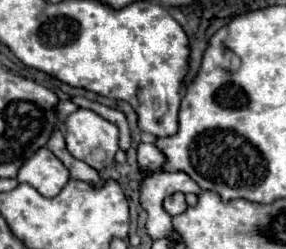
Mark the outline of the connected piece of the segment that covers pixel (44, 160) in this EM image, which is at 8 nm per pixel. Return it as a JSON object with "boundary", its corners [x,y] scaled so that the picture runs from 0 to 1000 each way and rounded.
{"boundary":[[[168,594],[133,602],[133,618],[98,635],[63,691],[63,731],[105,739],[161,795],[203,787],[238,723],[238,675]]]}

